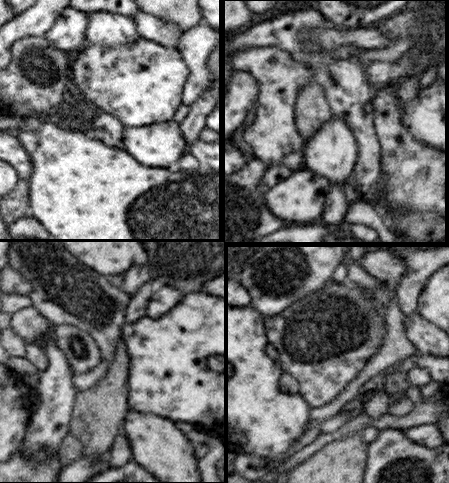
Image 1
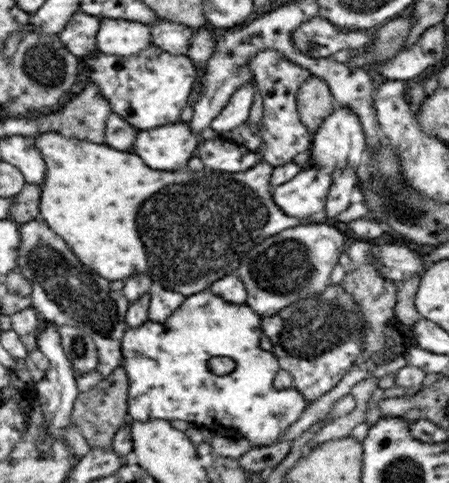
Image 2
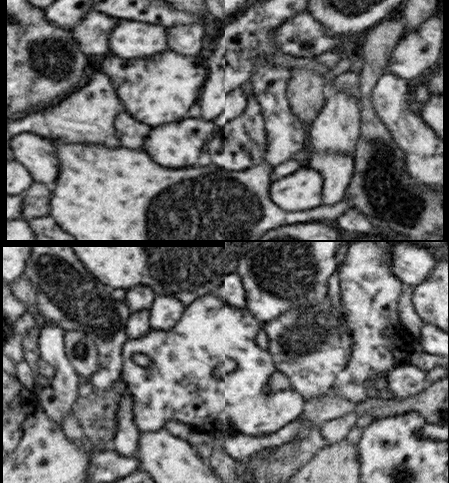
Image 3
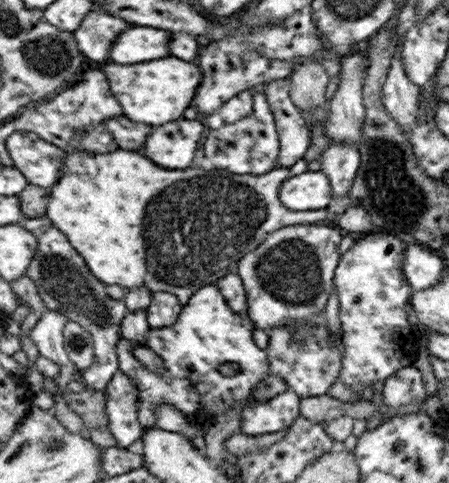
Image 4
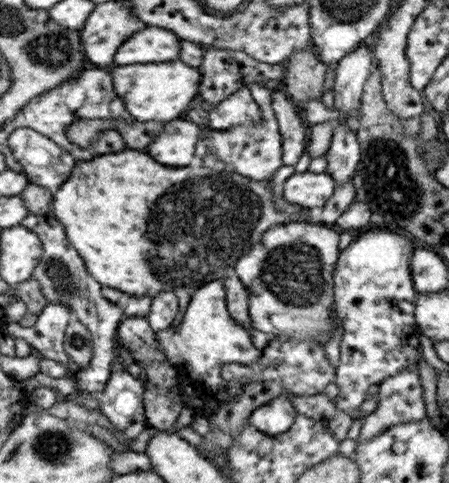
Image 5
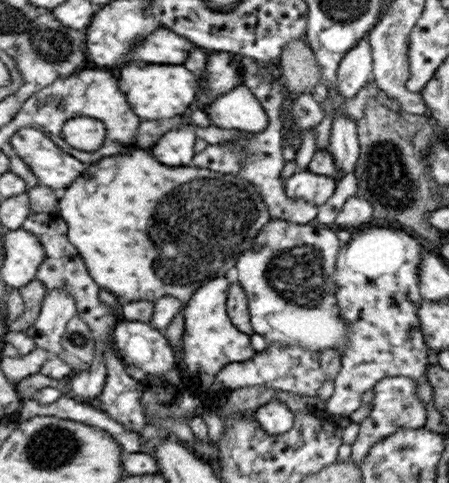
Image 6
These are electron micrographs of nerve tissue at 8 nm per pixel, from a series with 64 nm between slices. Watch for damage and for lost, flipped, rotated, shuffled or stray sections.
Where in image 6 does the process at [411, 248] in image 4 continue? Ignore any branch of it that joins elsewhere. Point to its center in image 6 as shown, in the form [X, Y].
[438, 284]

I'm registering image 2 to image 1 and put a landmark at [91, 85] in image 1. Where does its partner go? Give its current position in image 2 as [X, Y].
[97, 88]

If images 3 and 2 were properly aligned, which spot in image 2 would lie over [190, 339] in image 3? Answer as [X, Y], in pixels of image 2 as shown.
[188, 334]

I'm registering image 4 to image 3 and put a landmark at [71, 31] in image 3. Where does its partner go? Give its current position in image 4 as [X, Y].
[64, 33]

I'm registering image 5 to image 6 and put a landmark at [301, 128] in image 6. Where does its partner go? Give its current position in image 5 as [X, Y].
[301, 128]

